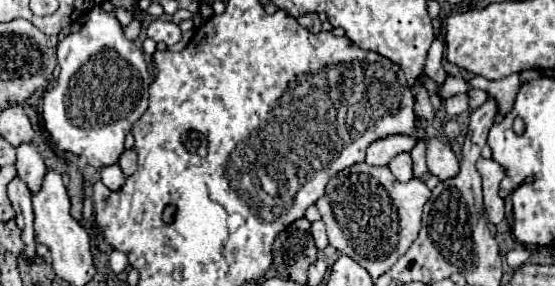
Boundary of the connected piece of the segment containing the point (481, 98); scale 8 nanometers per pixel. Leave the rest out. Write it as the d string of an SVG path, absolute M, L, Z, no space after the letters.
M469 88L467 90L467 94L469 94L469 108L479 108L489 96L487 96L487 92L483 92L483 90L477 90L477 88Z

